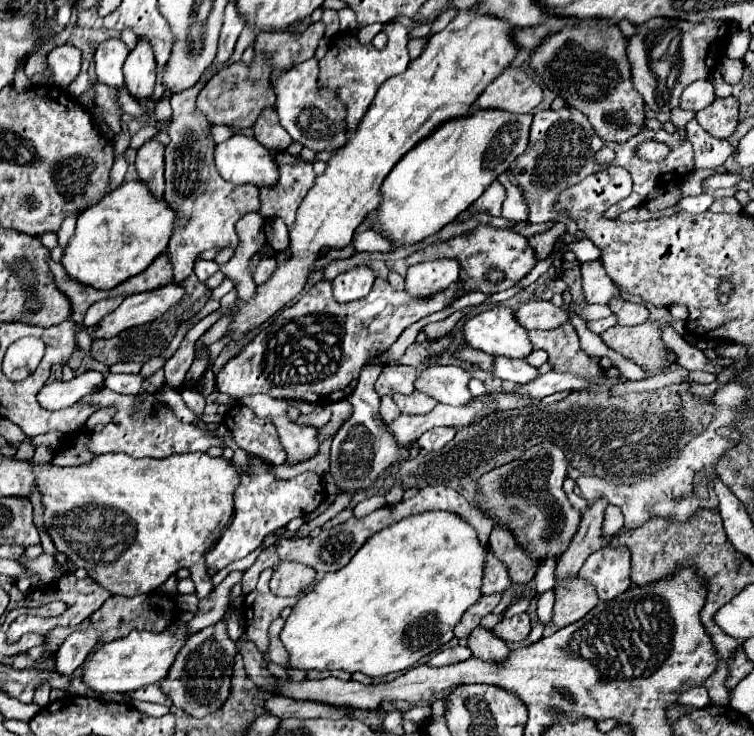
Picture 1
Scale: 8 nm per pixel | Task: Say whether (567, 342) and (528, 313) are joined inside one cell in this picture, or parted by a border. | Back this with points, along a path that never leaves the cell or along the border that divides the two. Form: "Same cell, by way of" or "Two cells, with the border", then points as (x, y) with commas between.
Two cells, with the border (528, 331), (534, 329), (552, 330), (553, 328), (558, 328), (560, 325), (570, 322)

